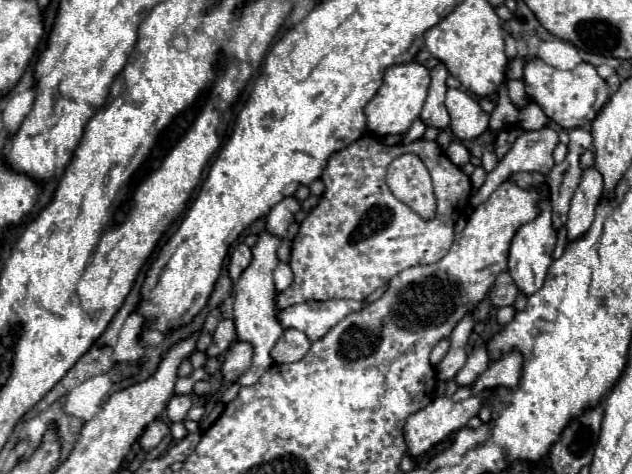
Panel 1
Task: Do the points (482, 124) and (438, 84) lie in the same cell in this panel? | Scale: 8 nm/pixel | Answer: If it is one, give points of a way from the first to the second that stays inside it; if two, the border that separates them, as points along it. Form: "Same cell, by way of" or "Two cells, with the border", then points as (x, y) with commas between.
Two cells, with the border (448, 130), (448, 127), (450, 125), (450, 114), (448, 113), (446, 106), (444, 105), (444, 101), (446, 98), (447, 90), (449, 88)

